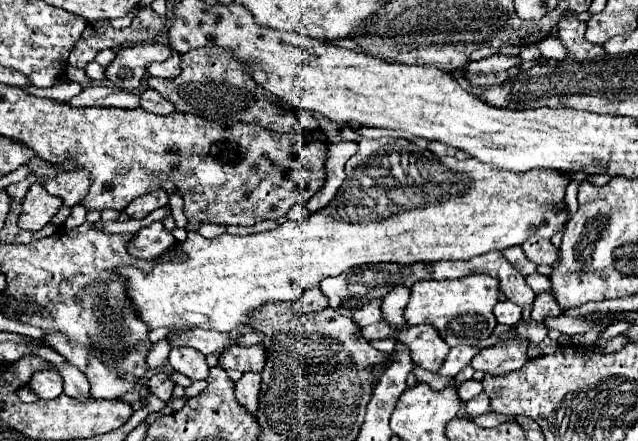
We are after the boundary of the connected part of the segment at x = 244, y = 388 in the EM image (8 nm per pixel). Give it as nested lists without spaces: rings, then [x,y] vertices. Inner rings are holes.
[[[244,373],[236,381],[236,401],[252,415],[256,415],[258,409],[258,393],[260,393],[260,373]]]

